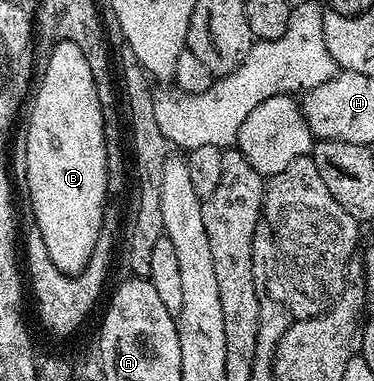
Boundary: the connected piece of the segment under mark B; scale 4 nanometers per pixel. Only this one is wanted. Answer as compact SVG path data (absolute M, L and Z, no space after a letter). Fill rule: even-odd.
M60 40L51 48L54 49L46 60L46 69L43 72L41 69L29 105L30 125L24 128L28 140L28 168L24 188L30 191L30 208L34 211L32 224L43 234L44 246L48 246L52 262L65 276L77 276L86 269L92 258L92 250L102 229L102 211L108 203L104 118L100 98L96 94L96 82L80 46L76 46L76 42Z

